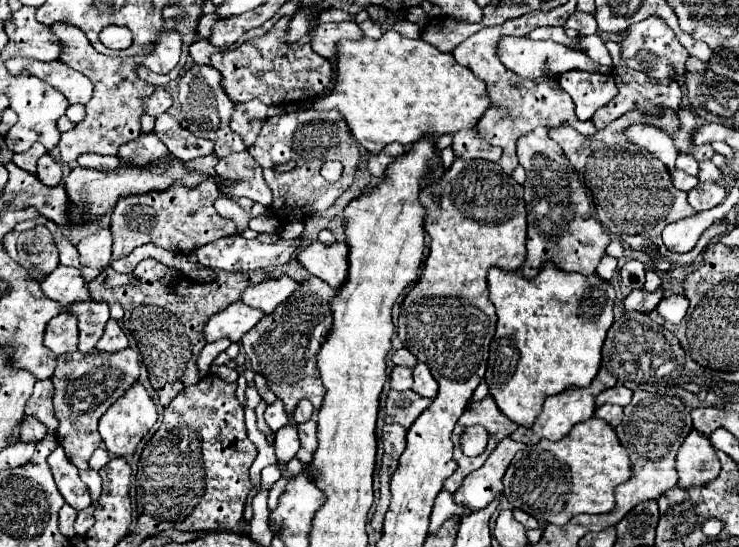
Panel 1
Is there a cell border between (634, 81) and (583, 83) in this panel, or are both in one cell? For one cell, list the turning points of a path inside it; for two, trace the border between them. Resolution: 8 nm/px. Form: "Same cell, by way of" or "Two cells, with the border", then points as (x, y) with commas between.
Two cells, with the border (591, 120), (593, 114), (601, 106), (610, 102), (619, 93), (614, 75), (612, 74)

